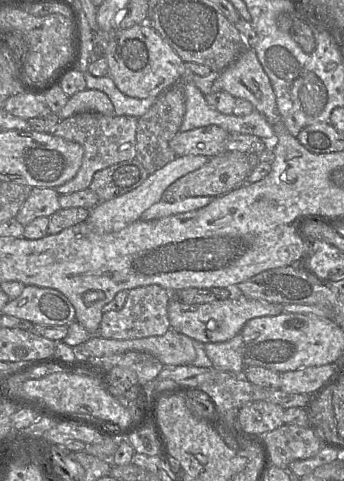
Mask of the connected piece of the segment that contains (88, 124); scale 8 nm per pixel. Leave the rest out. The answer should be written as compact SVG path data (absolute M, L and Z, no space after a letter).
M82 112L60 120L52 134L79 143L84 149L81 167L70 181L55 188L60 194L71 194L89 188L97 171L136 157L136 130L138 118L132 116L104 115L98 112Z

